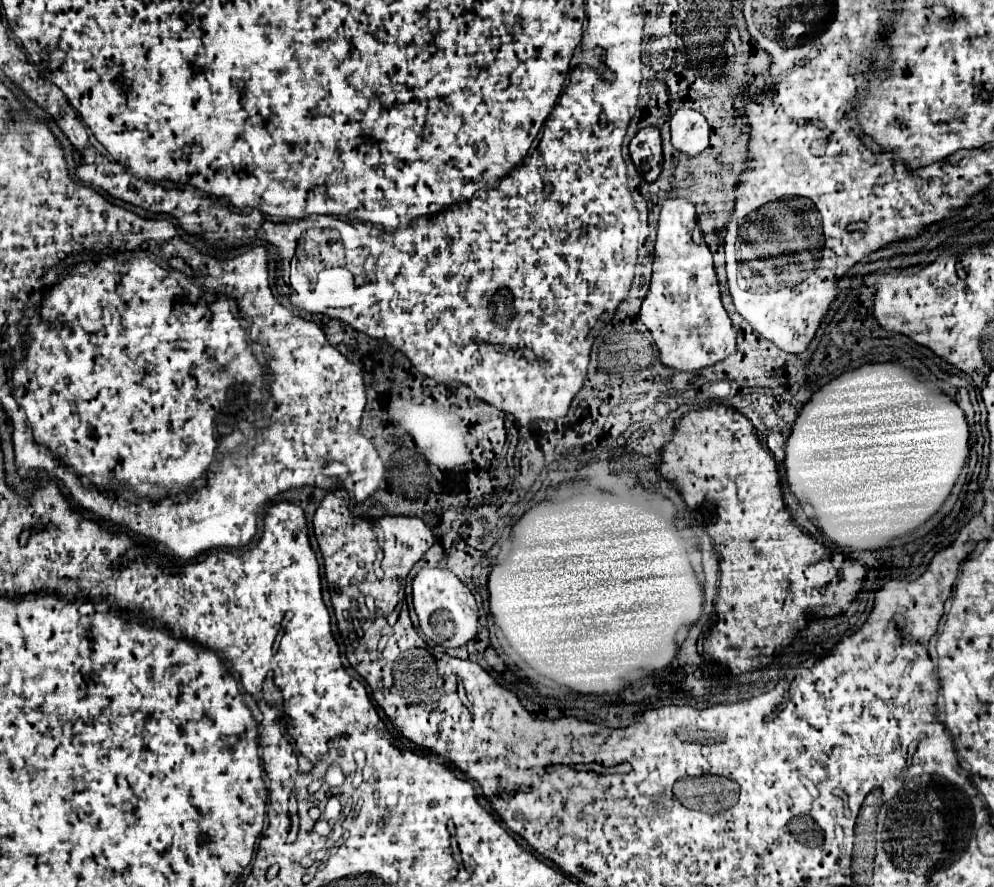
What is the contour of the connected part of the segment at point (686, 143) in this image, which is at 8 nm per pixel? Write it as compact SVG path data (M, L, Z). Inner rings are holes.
M678 109L672 115L672 145L694 157L708 147L710 127L702 113L694 109Z

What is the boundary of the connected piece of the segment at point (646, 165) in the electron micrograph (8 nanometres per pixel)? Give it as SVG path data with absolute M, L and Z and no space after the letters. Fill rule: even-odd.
M646 127L636 133L630 143L630 155L636 165L636 171L646 183L658 179L662 169L662 141L656 127Z

